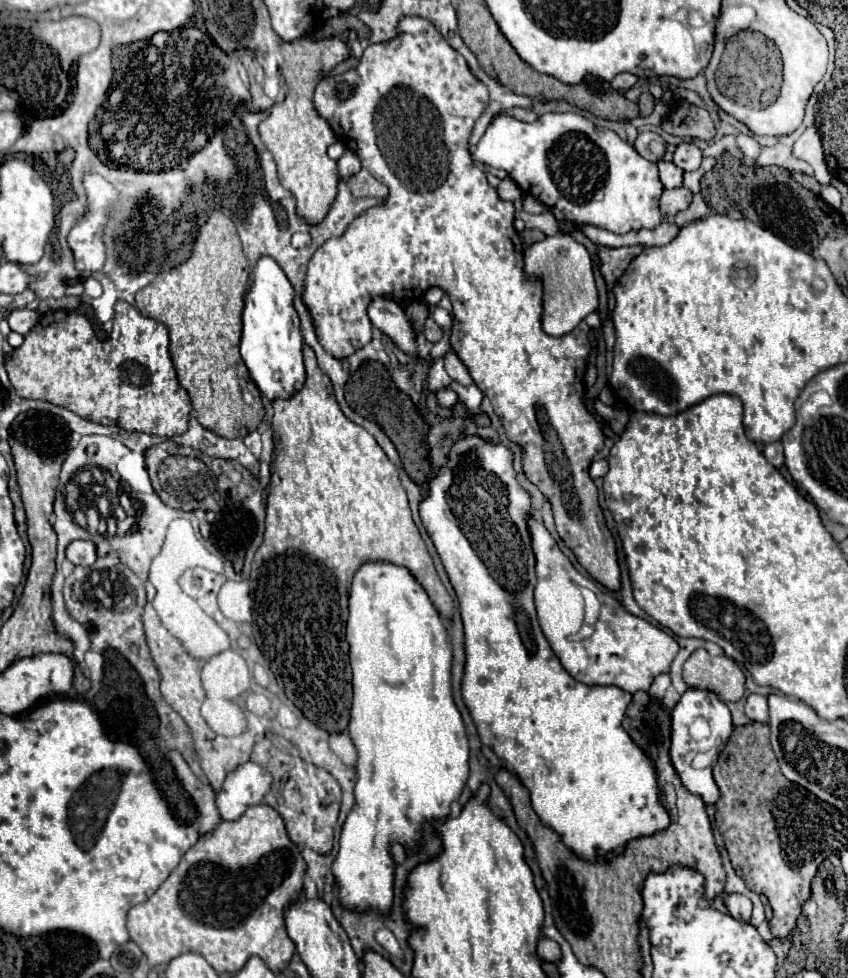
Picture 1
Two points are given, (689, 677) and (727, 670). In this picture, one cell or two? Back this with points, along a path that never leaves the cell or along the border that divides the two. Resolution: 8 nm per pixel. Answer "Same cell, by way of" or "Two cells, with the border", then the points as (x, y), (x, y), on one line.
Same cell, by way of (723, 663)

